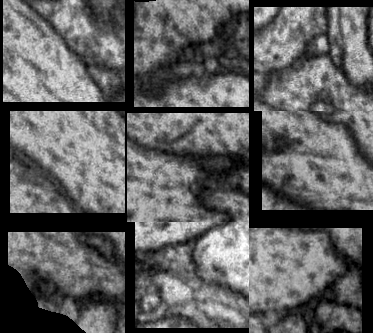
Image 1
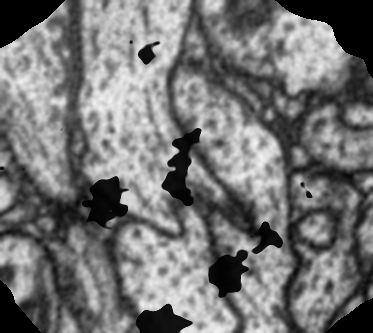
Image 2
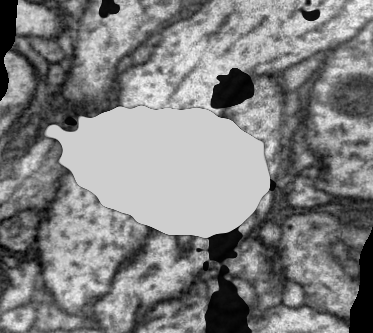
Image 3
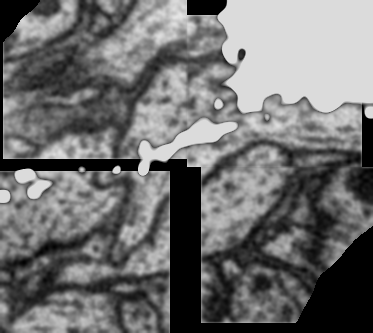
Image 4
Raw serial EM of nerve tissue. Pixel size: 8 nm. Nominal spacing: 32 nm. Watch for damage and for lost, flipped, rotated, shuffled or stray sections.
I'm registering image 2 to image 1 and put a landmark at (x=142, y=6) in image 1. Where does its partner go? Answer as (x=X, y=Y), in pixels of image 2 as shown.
(x=270, y=25)

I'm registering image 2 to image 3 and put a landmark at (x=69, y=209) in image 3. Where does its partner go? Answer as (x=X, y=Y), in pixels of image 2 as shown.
(x=153, y=298)

